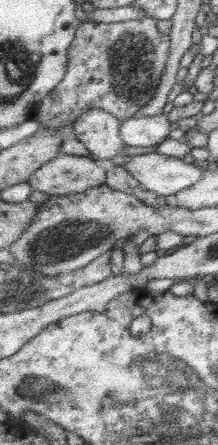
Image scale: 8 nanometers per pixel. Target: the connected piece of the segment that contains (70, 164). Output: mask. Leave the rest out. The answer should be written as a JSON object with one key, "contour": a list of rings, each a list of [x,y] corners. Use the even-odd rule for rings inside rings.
{"contour":[[[60,154],[38,169],[28,182],[35,190],[51,196],[66,196],[84,193],[106,184],[106,180],[107,171],[94,158]]]}

